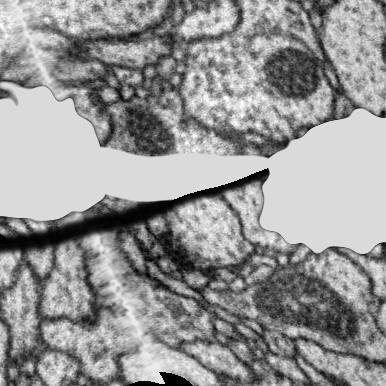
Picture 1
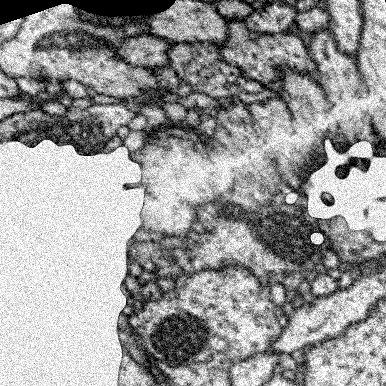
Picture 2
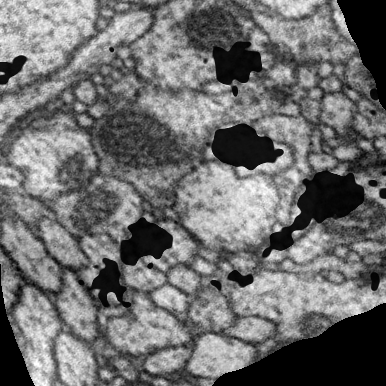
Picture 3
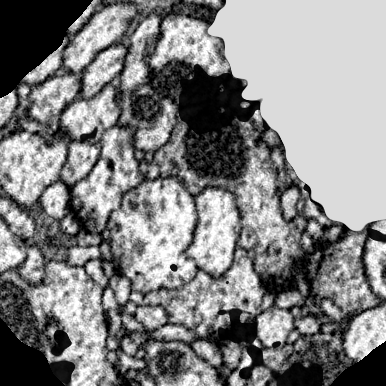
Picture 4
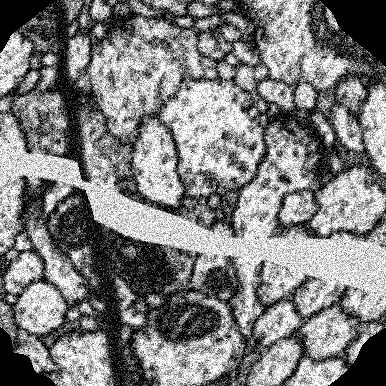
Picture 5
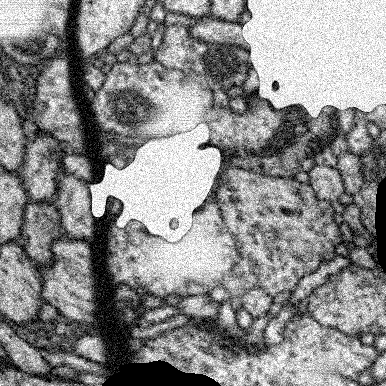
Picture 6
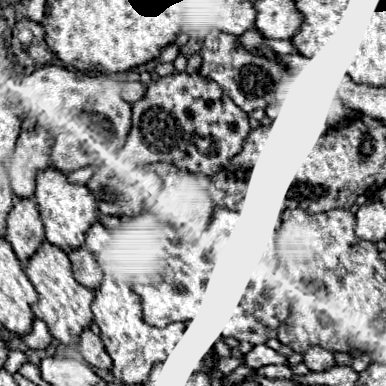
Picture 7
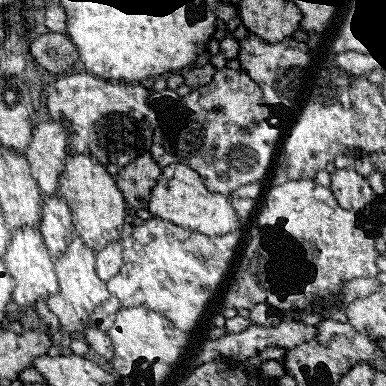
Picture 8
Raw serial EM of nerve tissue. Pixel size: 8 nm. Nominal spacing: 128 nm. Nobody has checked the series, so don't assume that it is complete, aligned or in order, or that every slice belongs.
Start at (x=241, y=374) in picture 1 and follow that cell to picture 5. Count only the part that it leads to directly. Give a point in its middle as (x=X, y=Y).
(x=353, y=92)

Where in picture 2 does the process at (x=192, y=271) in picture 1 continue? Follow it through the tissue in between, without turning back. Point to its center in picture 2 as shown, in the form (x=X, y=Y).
(x=155, y=117)

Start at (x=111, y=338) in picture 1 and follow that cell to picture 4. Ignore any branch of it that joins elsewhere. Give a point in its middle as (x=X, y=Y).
(x=26, y=165)

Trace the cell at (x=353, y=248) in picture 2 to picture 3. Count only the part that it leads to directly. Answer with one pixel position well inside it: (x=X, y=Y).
(x=57, y=156)

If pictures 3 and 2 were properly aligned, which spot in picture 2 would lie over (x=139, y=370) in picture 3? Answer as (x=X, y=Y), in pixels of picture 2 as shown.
(x=285, y=20)

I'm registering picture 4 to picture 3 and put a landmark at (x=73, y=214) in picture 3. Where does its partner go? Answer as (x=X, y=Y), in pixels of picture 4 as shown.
(x=123, y=87)

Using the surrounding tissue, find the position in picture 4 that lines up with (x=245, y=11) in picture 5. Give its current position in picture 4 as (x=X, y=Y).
(x=111, y=358)

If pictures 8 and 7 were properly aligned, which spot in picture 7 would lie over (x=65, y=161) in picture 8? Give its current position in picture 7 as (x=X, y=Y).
(x=48, y=153)

